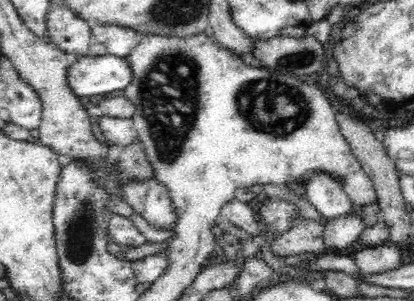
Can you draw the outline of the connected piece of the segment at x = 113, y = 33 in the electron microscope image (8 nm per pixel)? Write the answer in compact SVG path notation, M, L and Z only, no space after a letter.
M98 24L91 30L92 42L104 44L108 54L125 59L143 36L138 30L121 25Z

